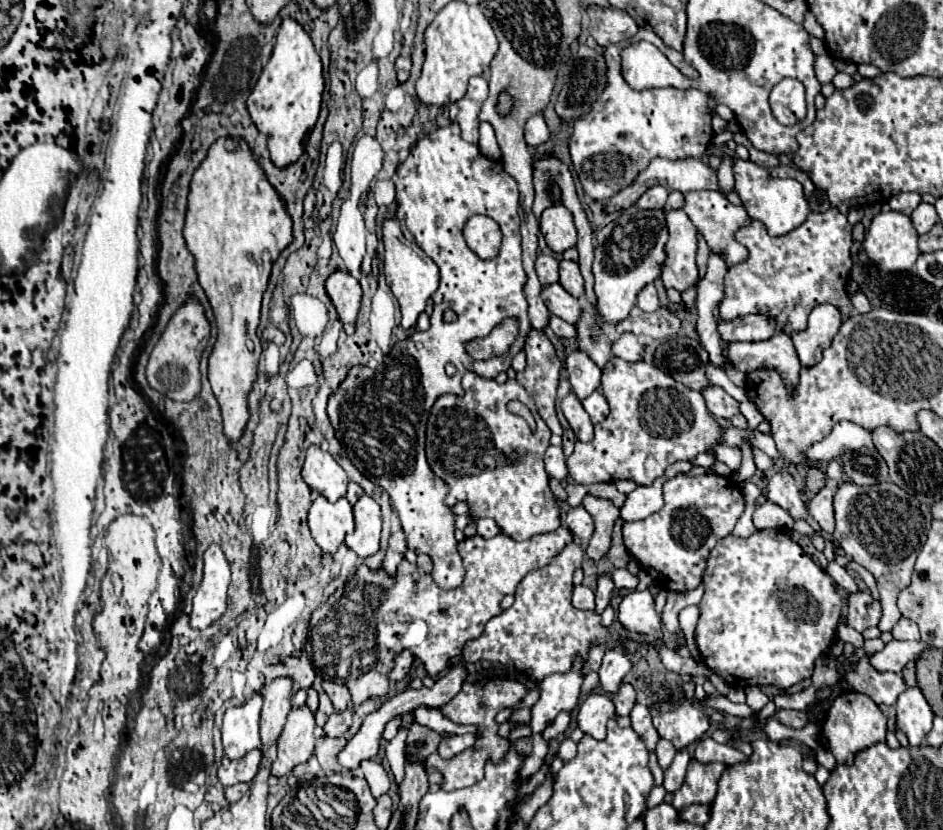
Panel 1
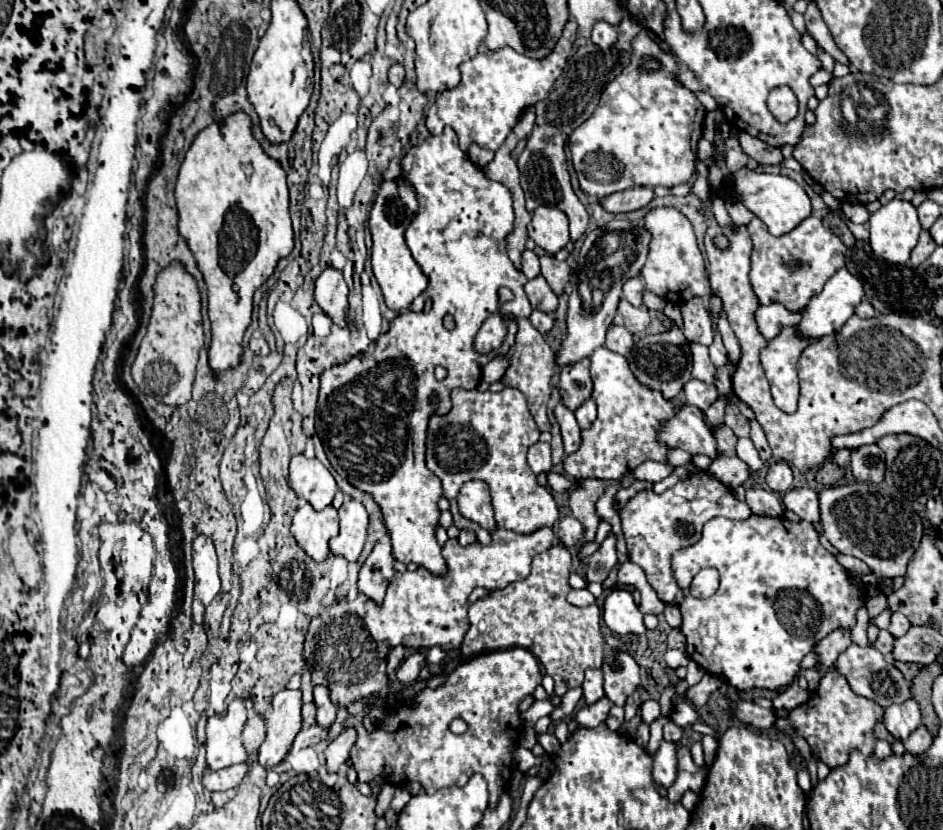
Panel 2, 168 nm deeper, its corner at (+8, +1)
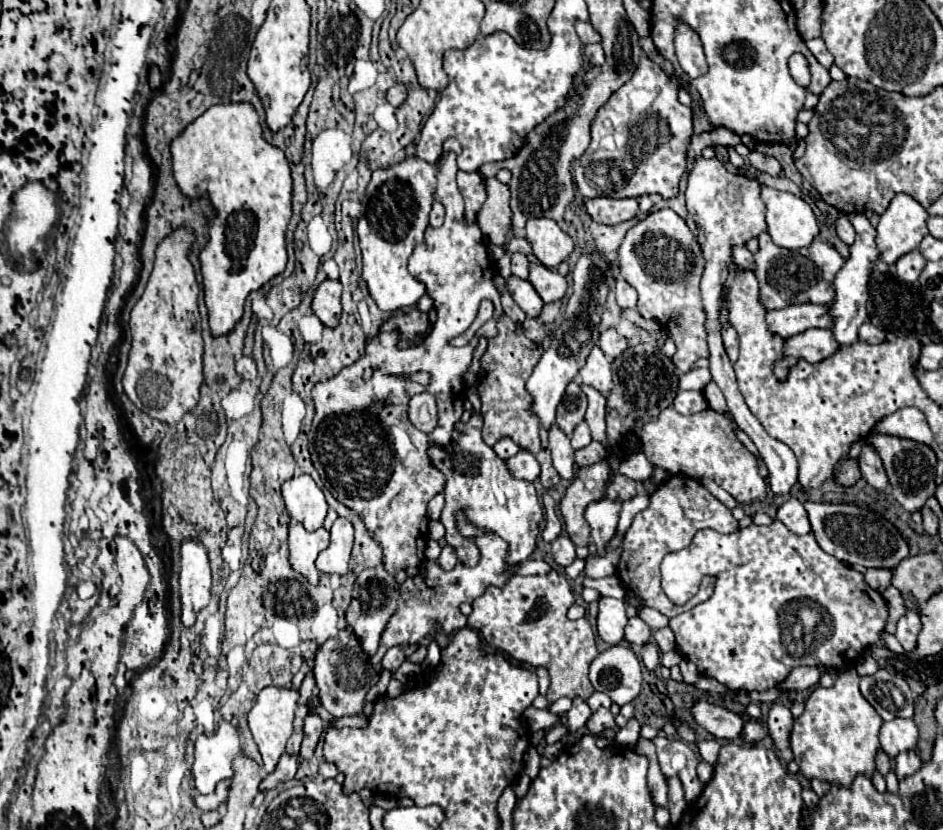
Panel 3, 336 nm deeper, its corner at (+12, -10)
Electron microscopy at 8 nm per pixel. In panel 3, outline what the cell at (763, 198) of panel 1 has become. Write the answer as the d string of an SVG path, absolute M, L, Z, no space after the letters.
M761 185L761 199L767 209L767 233L775 245L785 249L801 249L811 245L813 237L819 233L819 227L811 207L801 197Z

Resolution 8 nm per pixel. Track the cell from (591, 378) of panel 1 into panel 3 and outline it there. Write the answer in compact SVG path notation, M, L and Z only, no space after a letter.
M571 381L567 391L565 391L565 397L561 399L561 403L557 407L557 425L567 435L571 435L575 425L579 425L583 421L585 409L587 409L585 393L583 393L583 389L575 381Z

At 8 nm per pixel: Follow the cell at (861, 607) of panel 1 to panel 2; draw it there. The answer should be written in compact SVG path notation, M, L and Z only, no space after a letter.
M833 630L829 636L825 636L815 648L815 658L817 658L817 664L823 666L823 668L831 668L837 660L837 656L841 652L845 652L851 644L851 638L849 638L849 632L847 630Z

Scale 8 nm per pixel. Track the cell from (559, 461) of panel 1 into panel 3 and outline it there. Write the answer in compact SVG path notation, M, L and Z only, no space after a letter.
M519 451L517 455L513 455L509 459L509 469L511 469L513 477L525 479L525 481L535 481L541 473L541 467L539 467L535 455L529 451Z

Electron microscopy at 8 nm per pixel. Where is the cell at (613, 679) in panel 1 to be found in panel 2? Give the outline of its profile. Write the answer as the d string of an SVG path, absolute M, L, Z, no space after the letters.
M587 670L585 672L585 682L583 682L583 698L585 704L593 704L599 698L605 696L603 692L603 672L601 670Z

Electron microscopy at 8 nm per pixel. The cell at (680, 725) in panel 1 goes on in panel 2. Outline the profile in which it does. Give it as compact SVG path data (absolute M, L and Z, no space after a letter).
M667 722L667 724L663 726L663 738L665 738L667 742L679 742L679 740L681 740L681 734L683 734L683 730L681 730L679 726L675 726L673 722Z

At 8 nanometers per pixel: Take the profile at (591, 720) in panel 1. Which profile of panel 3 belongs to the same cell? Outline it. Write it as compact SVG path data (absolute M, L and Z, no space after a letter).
M599 707L599 709L589 717L589 721L587 721L587 729L589 729L593 735L599 735L599 733L603 733L603 731L609 729L609 727L617 727L617 725L615 725L615 719L613 719L611 711L605 709L605 707Z

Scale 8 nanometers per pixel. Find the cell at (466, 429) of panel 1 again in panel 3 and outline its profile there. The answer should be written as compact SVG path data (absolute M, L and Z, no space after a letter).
M481 413L471 415L467 423L457 421L451 443L445 447L429 445L427 453L431 463L445 475L445 509L441 513L441 523L447 529L447 543L457 549L459 561L473 567L479 561L479 549L473 545L473 541L461 537L459 533L453 533L453 515L461 507L469 507L467 515L469 519L483 529L493 531L495 535L503 537L509 543L509 561L521 563L529 559L529 555L537 547L539 537L539 525L543 521L543 507L537 499L537 491L533 483L515 479L507 467L507 461L497 457L497 453L485 445L481 437L483 429L483 417Z

